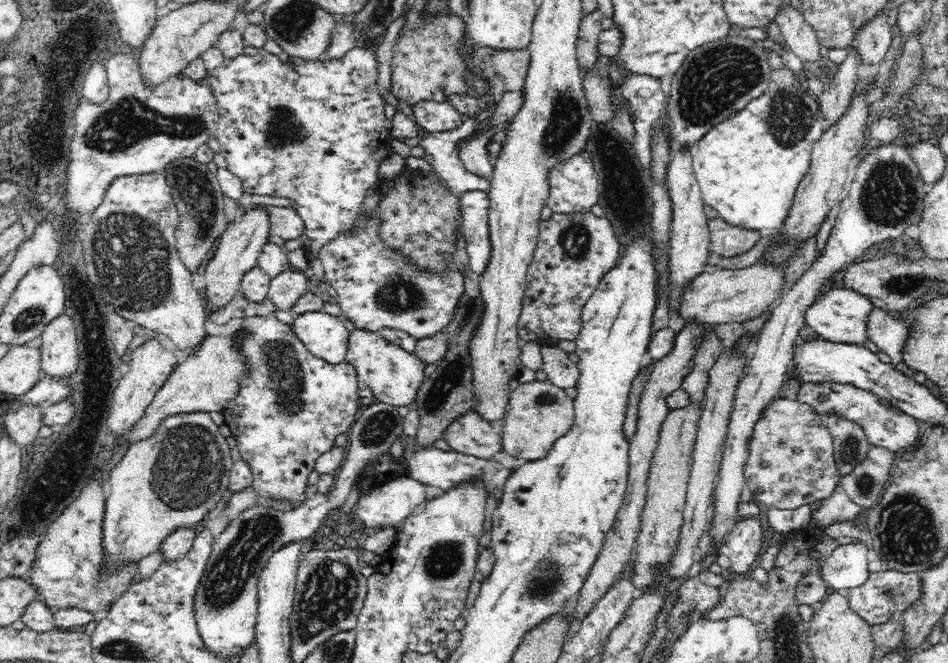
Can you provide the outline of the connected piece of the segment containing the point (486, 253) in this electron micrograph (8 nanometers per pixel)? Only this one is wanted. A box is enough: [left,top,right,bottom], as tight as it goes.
[458,190,491,276]

